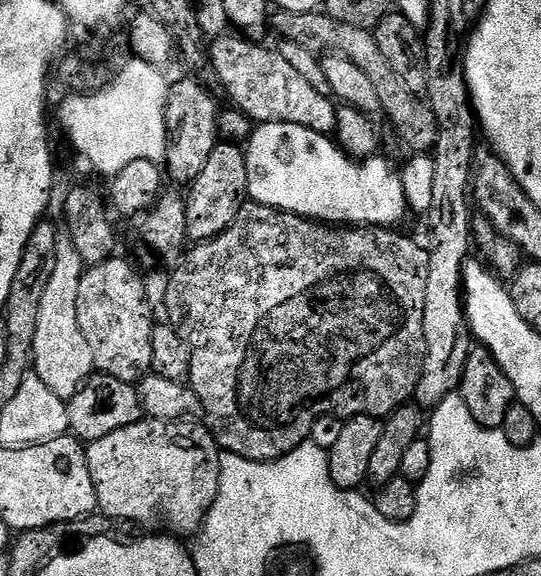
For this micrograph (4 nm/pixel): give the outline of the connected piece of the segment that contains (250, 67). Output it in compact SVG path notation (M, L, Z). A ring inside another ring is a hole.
M242 35L219 36L210 41L209 49L214 69L221 80L221 89L234 107L259 124L296 124L314 132L334 133L335 110L331 96L320 94L281 58L274 47L266 48L251 38Z

